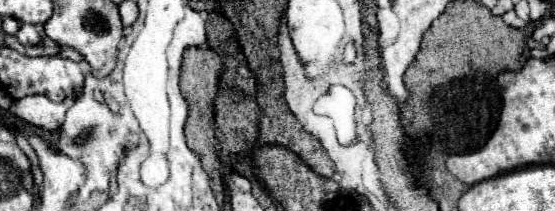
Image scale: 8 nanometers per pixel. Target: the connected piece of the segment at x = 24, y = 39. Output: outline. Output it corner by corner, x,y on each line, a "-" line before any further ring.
21,25
19,33
17,33
17,39
21,45
39,45
41,43
41,37
39,37
39,29
35,25

